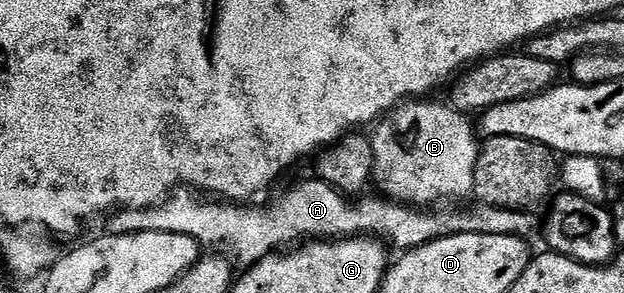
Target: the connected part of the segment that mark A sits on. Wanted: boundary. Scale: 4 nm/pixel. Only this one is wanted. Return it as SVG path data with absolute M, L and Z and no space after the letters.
M318 180L293 187L268 210L251 210L255 208L247 204L224 204L219 200L207 200L211 202L203 202L198 206L187 194L190 193L176 193L160 206L149 210L124 209L116 213L110 219L110 233L133 234L144 230L181 233L183 236L195 238L200 247L218 248L226 257L233 260L236 267L250 268L262 258L268 258L270 254L282 251L303 239L338 240L374 236L388 247L396 246L396 251L406 252L416 250L434 238L447 238L451 234L488 234L530 239L531 233L535 230L534 213L482 204L472 204L468 210L427 208L422 214L419 211L422 209L393 202L382 196L363 196L358 199L359 206L354 206L351 203L354 201L348 195L340 194L329 183Z

